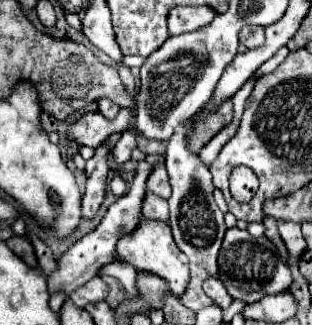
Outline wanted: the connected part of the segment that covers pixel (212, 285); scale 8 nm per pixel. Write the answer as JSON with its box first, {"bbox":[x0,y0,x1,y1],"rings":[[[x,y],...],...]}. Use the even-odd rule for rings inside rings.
{"bbox":[204,279,232,309],"rings":[[[208,279],[208,281],[204,283],[204,293],[206,293],[218,307],[222,307],[222,309],[228,309],[228,305],[232,303],[232,299],[230,299],[230,295],[226,293],[222,281]]]}

